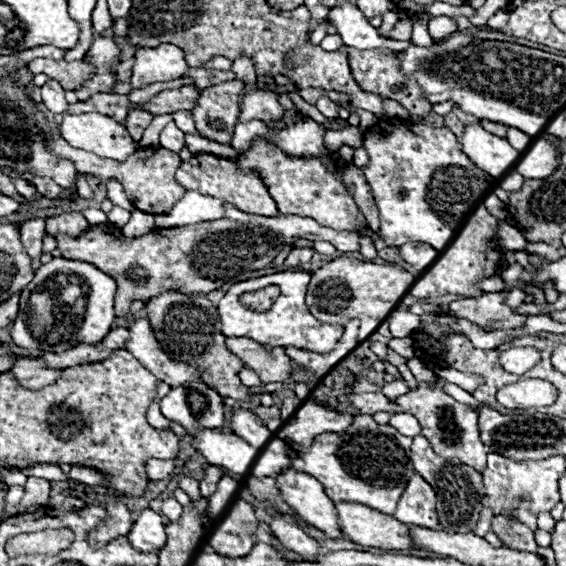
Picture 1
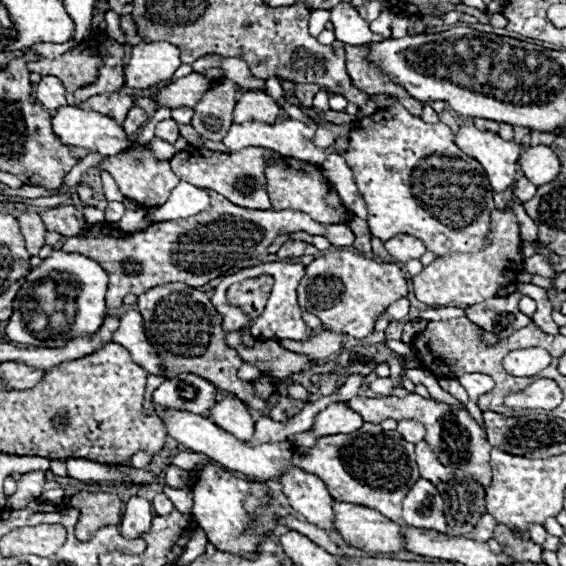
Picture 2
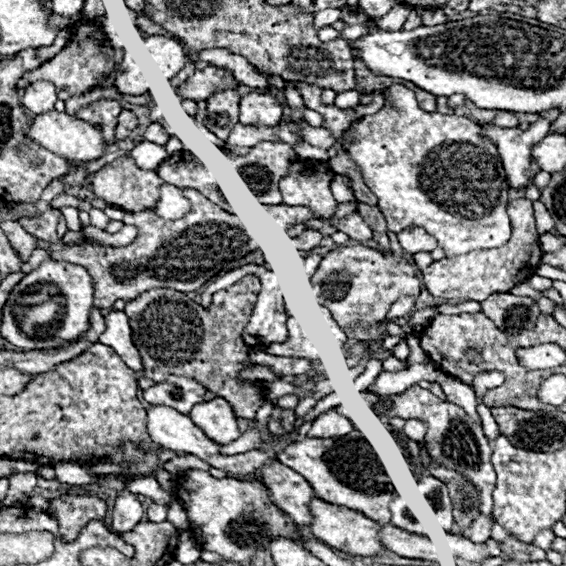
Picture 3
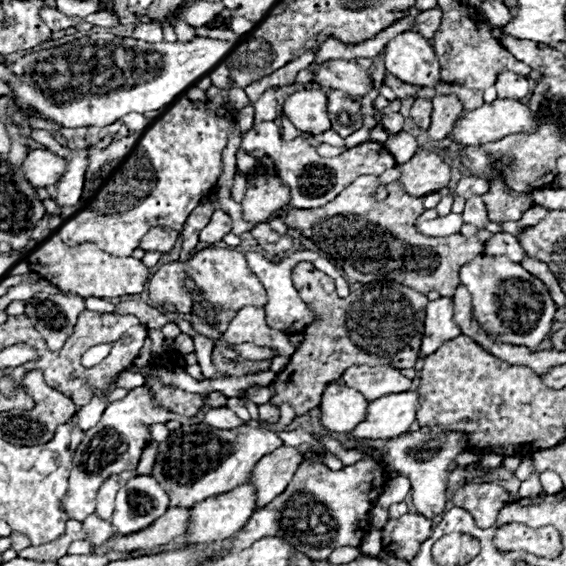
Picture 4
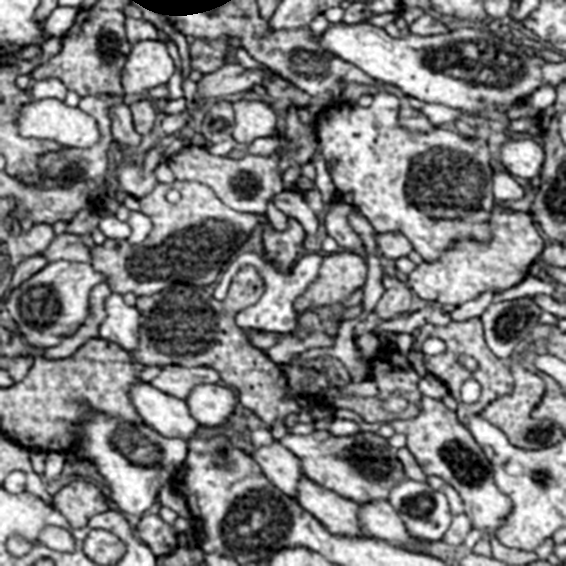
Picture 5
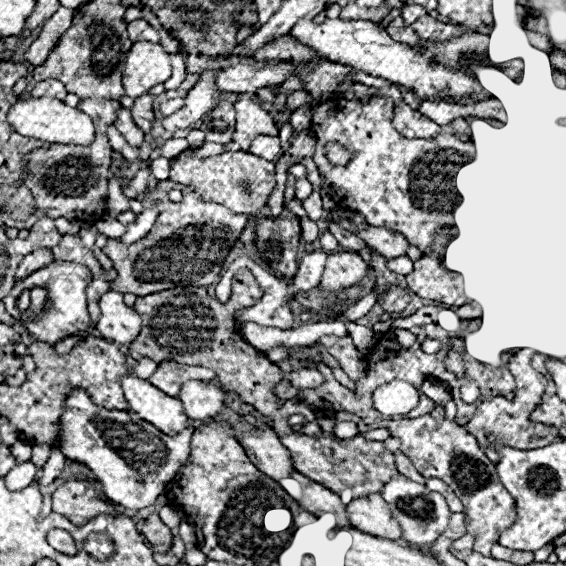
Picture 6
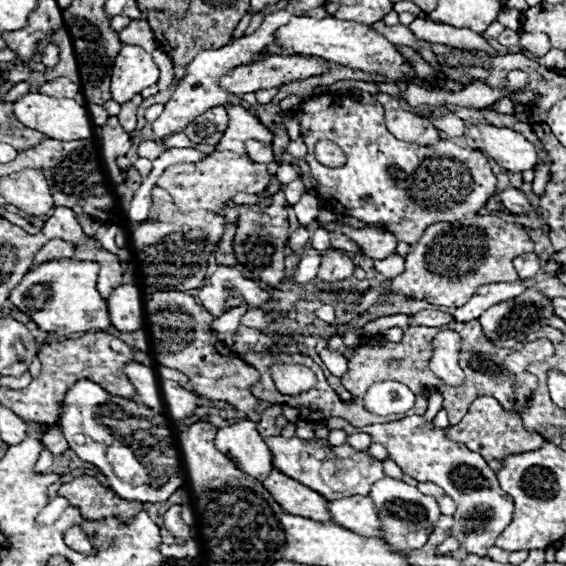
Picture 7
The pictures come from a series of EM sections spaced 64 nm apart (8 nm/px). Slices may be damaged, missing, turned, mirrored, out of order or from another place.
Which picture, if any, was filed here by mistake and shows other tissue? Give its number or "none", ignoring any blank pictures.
none

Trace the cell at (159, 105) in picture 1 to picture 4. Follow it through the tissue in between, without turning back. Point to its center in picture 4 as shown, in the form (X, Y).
(344, 75)

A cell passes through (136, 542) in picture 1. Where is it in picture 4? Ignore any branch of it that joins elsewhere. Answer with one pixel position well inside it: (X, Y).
(426, 457)

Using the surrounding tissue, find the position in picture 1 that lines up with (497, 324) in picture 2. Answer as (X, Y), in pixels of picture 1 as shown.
(491, 320)

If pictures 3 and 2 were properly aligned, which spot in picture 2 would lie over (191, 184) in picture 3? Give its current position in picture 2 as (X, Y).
(201, 178)

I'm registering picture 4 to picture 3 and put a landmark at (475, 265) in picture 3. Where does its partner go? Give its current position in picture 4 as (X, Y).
(95, 264)

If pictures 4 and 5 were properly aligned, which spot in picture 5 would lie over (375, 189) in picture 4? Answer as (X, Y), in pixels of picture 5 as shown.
(187, 192)

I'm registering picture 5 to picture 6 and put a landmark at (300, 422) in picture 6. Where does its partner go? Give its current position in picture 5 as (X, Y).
(300, 422)

